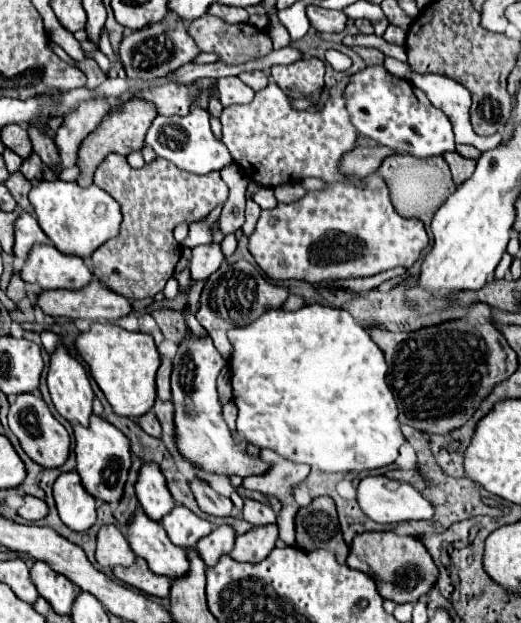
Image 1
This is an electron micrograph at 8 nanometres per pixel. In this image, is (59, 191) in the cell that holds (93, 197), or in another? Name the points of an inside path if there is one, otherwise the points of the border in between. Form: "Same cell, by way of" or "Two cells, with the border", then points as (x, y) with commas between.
Same cell, by way of (76, 195)

